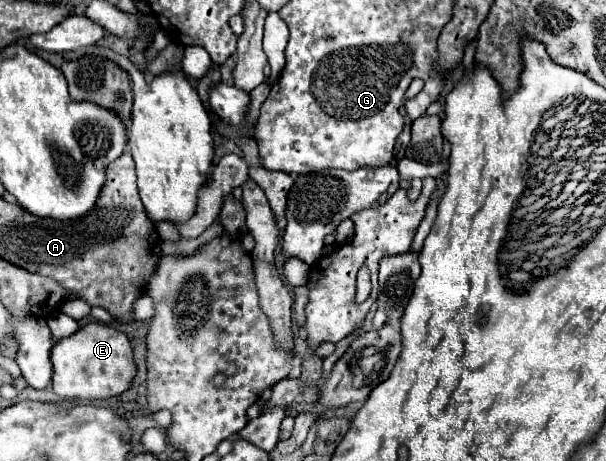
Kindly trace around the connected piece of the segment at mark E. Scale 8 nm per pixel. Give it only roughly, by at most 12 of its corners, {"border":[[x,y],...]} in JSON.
{"border":[[88,323],[52,349],[62,399],[130,389],[128,337]]}

